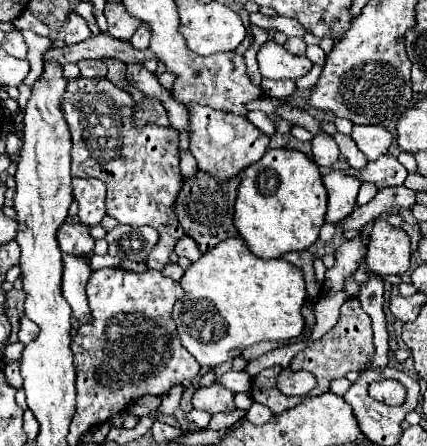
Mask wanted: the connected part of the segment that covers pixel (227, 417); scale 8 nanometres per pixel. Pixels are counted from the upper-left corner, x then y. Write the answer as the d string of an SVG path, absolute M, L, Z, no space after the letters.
M237 408L235 411L231 411L231 413L219 413L219 415L213 415L209 427L215 427L215 425L233 425L233 423L237 423L243 415L245 415L245 411L241 411L241 409Z

